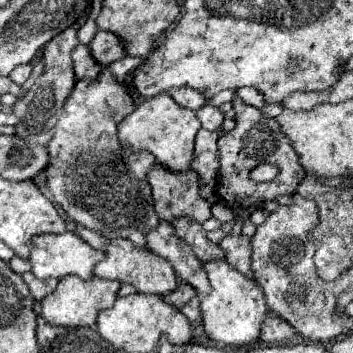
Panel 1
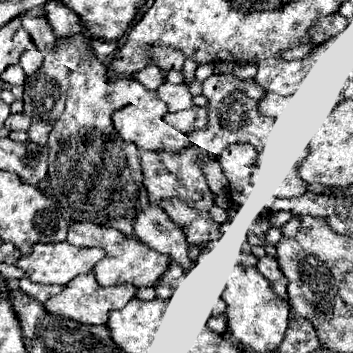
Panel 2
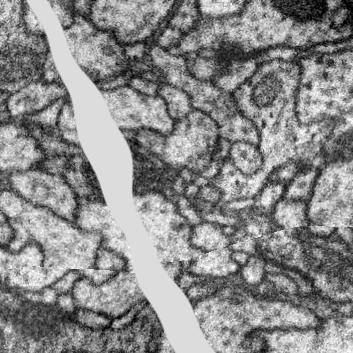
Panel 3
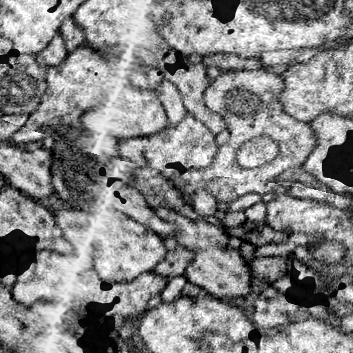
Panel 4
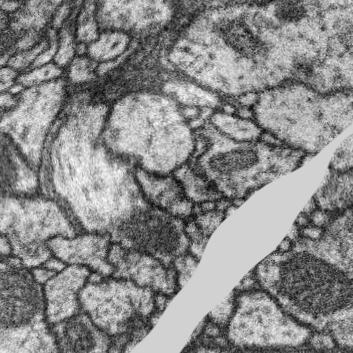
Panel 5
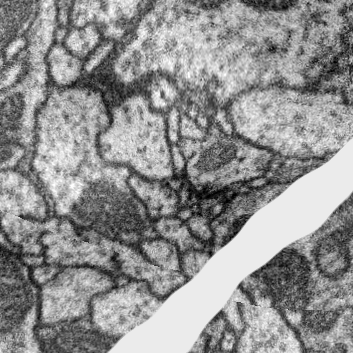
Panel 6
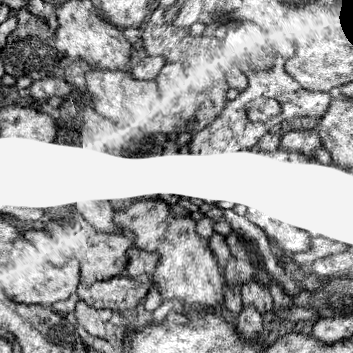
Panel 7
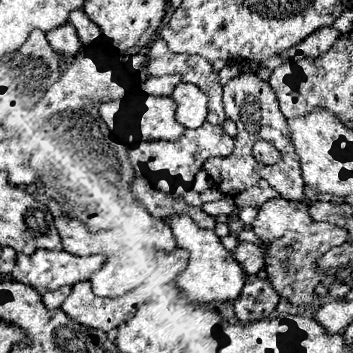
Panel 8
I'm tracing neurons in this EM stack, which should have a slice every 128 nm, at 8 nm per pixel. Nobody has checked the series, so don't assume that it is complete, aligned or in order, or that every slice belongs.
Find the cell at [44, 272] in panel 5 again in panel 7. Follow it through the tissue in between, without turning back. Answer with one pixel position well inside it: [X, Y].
[68, 307]

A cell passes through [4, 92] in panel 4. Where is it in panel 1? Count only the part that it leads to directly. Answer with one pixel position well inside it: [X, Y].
[40, 109]

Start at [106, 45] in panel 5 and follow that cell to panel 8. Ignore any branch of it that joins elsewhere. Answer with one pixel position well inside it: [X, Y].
[89, 32]

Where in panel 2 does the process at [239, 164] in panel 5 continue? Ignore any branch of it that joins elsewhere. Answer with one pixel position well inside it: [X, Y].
[234, 105]

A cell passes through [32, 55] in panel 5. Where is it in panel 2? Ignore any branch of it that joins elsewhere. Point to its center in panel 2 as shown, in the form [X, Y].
[14, 75]

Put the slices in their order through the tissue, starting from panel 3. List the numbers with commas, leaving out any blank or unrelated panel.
3, 7, 4, 8, 2, 1, 6, 5

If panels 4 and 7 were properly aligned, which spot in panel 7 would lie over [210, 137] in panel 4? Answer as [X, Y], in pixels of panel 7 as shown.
[235, 90]

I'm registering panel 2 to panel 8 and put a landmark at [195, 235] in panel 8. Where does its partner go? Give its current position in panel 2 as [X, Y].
[203, 244]

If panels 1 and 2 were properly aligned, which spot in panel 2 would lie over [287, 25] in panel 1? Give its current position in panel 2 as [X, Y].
[259, 8]

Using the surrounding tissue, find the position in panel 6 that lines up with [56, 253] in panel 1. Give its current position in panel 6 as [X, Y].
[65, 248]

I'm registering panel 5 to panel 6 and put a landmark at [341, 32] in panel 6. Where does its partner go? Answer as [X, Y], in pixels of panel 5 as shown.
[352, 41]

